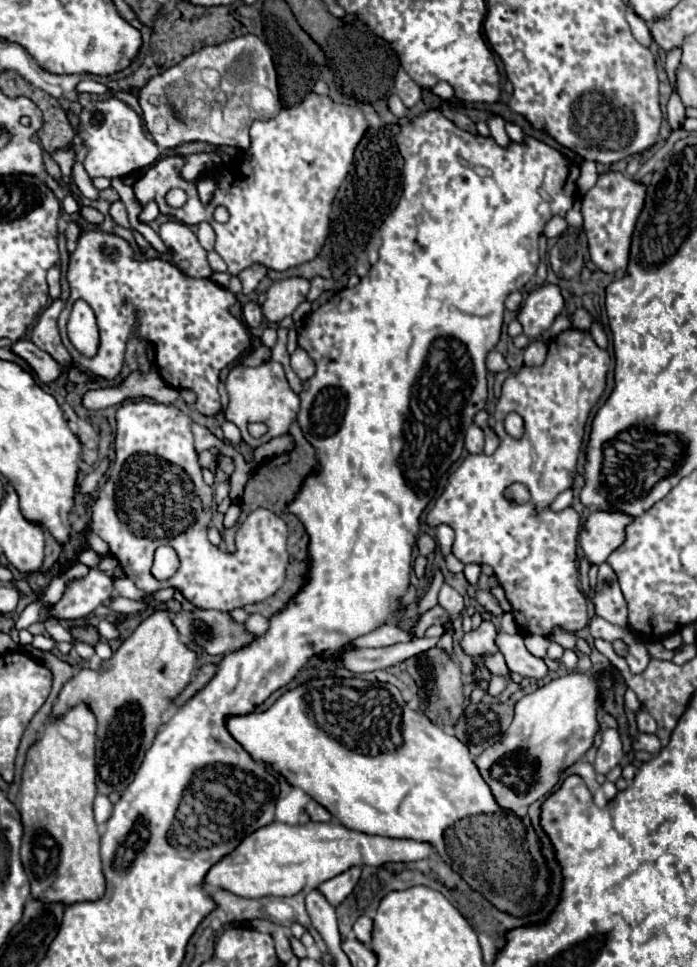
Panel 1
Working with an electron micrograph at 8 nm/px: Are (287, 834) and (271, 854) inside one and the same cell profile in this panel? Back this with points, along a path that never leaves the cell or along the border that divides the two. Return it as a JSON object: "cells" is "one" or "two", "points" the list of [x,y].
{"cells":"one","points":[[278,845]]}

